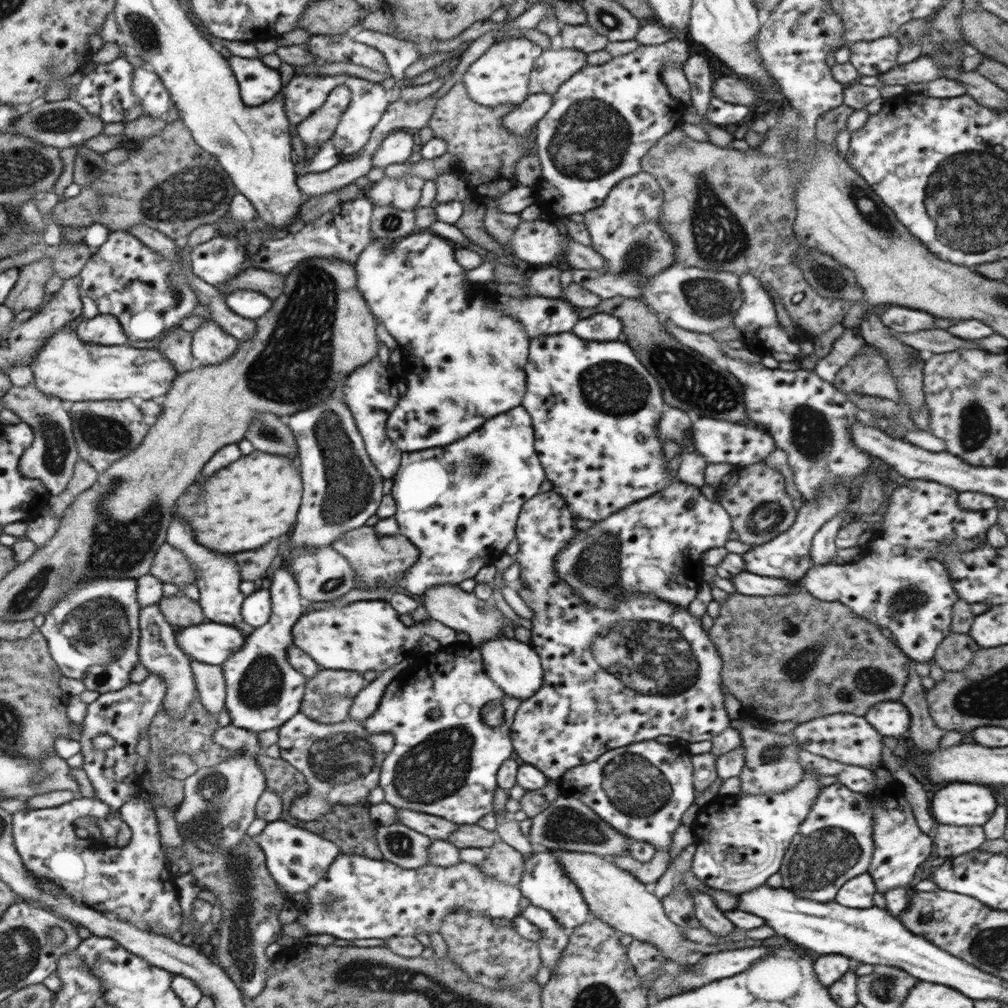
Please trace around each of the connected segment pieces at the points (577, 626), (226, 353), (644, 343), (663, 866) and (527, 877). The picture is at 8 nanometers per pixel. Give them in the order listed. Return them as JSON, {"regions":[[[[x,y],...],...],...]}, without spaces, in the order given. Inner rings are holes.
{"regions":[[[[548,491],[538,493],[522,505],[515,530],[519,550],[513,558],[520,563],[518,582],[528,583],[528,588],[519,585],[515,588],[530,607],[533,625],[530,646],[540,658],[544,675],[543,686],[532,697],[521,701],[511,727],[512,744],[525,763],[535,766],[548,780],[556,782],[571,768],[588,764],[613,748],[654,740],[658,736],[674,736],[678,741],[691,743],[712,740],[714,735],[730,728],[731,721],[721,692],[723,663],[708,632],[703,629],[701,619],[692,616],[686,608],[642,596],[617,598],[632,602],[622,602],[614,612],[598,610],[556,576],[554,557],[580,531],[576,528],[578,519],[580,516],[570,512],[560,494]]],[[[206,319],[192,334],[194,358],[204,366],[222,364],[238,350],[239,340],[222,330],[214,320]]],[[[615,297],[602,299],[592,308],[577,308],[580,319],[594,314],[606,313],[622,321],[622,331],[626,334],[627,344],[634,349],[636,357],[650,374],[658,379],[662,387],[662,399],[669,407],[674,407],[690,414],[694,418],[716,418],[735,423],[746,419],[744,387],[728,369],[720,368],[712,359],[705,358],[699,352],[684,346],[666,332],[665,324],[658,317],[648,312],[646,303],[634,298]]],[[[657,850],[650,862],[641,864],[628,855],[617,855],[610,859],[616,866],[633,874],[641,883],[652,886],[665,873],[670,861],[669,851]]],[[[535,848],[532,855],[525,859],[519,889],[522,896],[530,900],[530,904],[550,911],[555,920],[567,930],[581,926],[592,917],[592,912],[578,889],[578,885],[566,875],[558,857],[544,848]]]]}

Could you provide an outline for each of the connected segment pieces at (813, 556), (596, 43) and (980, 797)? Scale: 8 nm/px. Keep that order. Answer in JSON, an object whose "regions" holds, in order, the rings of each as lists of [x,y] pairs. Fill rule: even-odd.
{"regions":[[[[848,509],[838,512],[834,518],[830,518],[826,524],[820,526],[820,530],[814,534],[812,544],[810,546],[810,560],[814,566],[829,565],[839,549],[835,545],[837,532],[841,529],[841,522],[848,513]]],[[[564,23],[560,28],[560,35],[562,48],[578,50],[586,55],[604,50],[610,41],[587,24],[574,26]]],[[[948,784],[931,799],[931,815],[943,825],[984,826],[1000,801],[990,787]]]]}

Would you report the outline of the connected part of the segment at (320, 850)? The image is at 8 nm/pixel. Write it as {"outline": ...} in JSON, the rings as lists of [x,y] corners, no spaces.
{"outline":[[[282,818],[267,822],[256,842],[264,853],[266,868],[270,876],[274,878],[278,890],[286,899],[289,894],[307,894],[314,884],[318,884],[318,880],[326,876],[330,864],[343,854],[340,847],[330,839],[304,827],[292,825]]]}

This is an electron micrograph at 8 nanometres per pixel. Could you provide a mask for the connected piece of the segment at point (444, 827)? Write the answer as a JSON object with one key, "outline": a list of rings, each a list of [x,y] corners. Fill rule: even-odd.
{"outline":[[[396,808],[398,819],[404,825],[408,825],[412,830],[425,834],[433,840],[446,841],[446,838],[456,832],[458,825],[446,819],[435,817],[429,814],[406,810],[406,808]]]}

